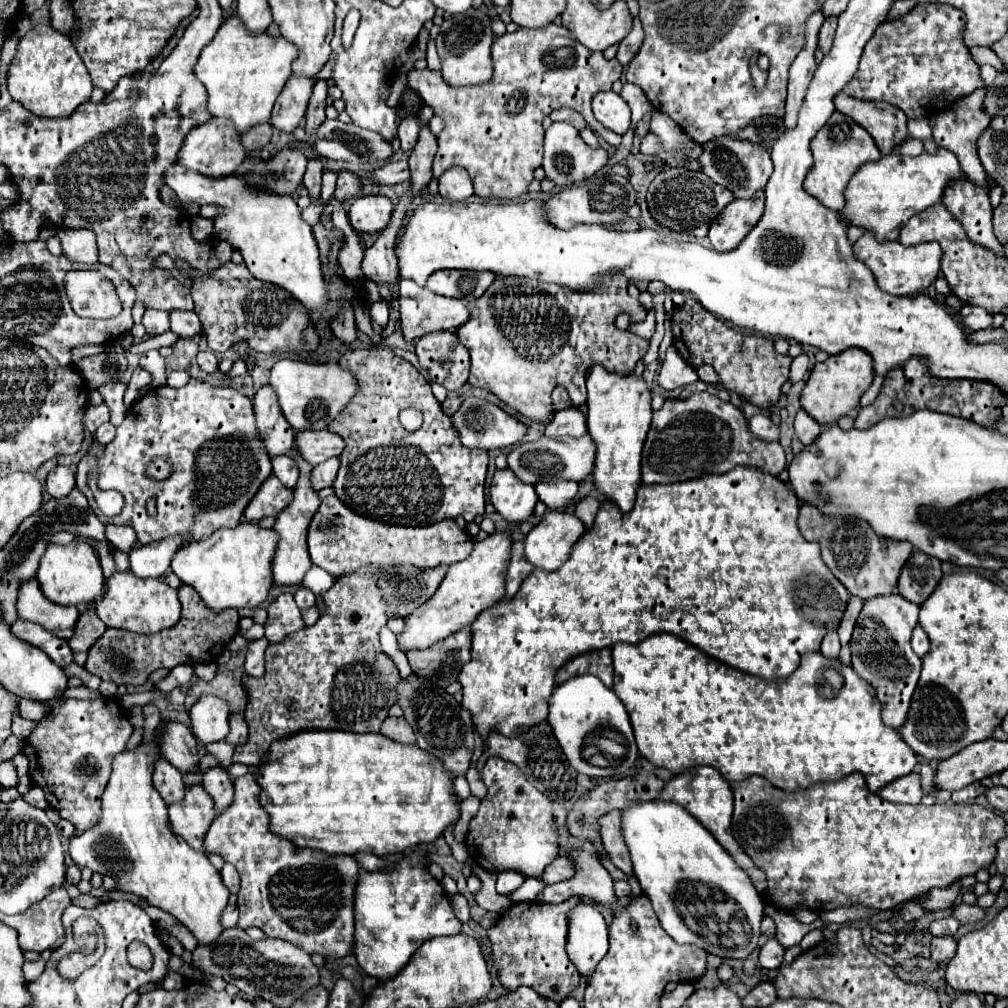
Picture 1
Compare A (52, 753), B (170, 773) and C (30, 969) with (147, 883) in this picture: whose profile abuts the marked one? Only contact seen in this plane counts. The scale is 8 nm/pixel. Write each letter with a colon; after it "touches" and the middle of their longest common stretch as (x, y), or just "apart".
A: touches (103, 793)
B: touches (154, 784)
C: apart

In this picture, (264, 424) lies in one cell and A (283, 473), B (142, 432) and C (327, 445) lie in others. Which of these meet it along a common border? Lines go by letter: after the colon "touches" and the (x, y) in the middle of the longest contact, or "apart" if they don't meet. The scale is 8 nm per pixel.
A: touches (280, 454)
B: touches (257, 433)
C: touches (293, 440)

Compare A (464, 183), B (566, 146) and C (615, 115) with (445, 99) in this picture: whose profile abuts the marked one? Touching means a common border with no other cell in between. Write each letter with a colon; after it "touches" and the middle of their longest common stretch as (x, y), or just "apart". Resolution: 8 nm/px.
A: touches (466, 171)
B: touches (543, 148)
C: touches (596, 118)

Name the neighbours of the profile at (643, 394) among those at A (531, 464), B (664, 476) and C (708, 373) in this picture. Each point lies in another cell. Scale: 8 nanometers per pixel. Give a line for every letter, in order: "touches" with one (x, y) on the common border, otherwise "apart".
A: touches (595, 450)
B: touches (640, 471)
C: apart

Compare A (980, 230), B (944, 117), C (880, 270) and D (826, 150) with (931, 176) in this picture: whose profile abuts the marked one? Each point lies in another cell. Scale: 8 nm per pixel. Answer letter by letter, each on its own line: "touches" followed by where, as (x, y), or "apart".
A: touches (949, 185)
B: touches (955, 156)
C: touches (879, 239)
D: touches (852, 177)

